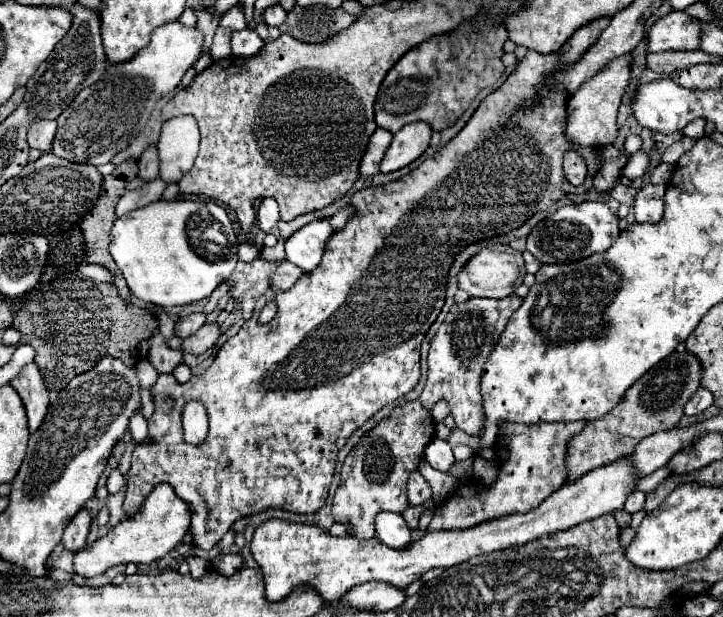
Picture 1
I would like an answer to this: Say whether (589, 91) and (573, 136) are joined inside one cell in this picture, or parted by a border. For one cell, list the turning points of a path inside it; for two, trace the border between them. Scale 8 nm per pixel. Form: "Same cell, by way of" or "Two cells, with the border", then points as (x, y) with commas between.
Same cell, by way of (583, 114)

